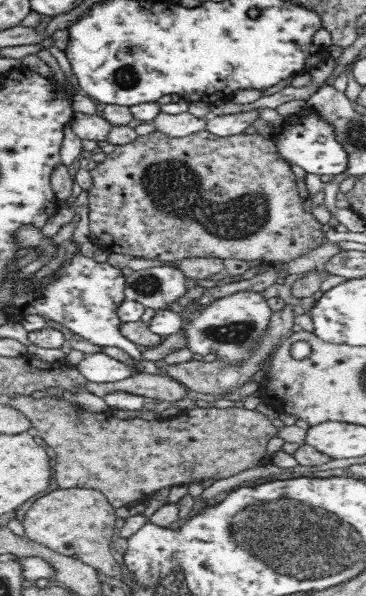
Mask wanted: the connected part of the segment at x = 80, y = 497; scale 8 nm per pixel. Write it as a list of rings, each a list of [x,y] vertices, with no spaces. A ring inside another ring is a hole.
[[[57,489],[35,500],[26,511],[23,519],[25,537],[54,552],[92,565],[99,573],[122,580],[121,561],[112,548],[117,518],[114,510],[108,499],[98,490]]]

